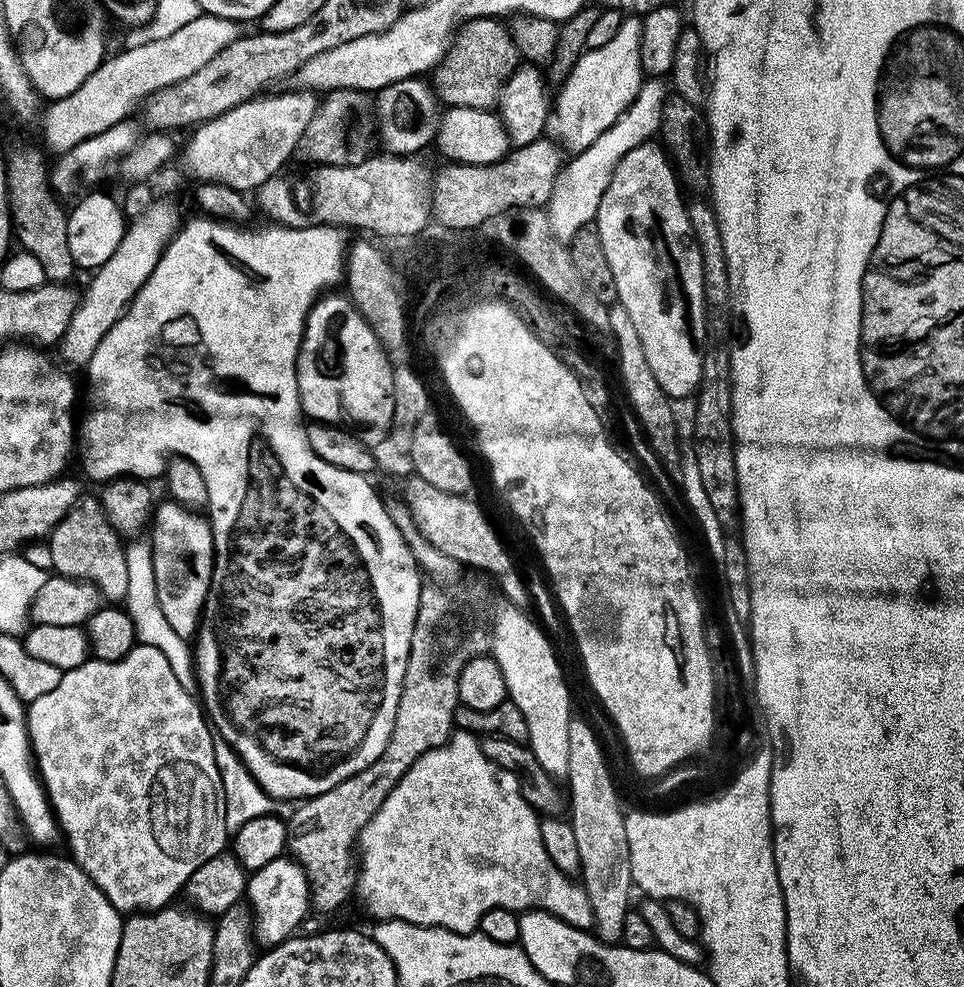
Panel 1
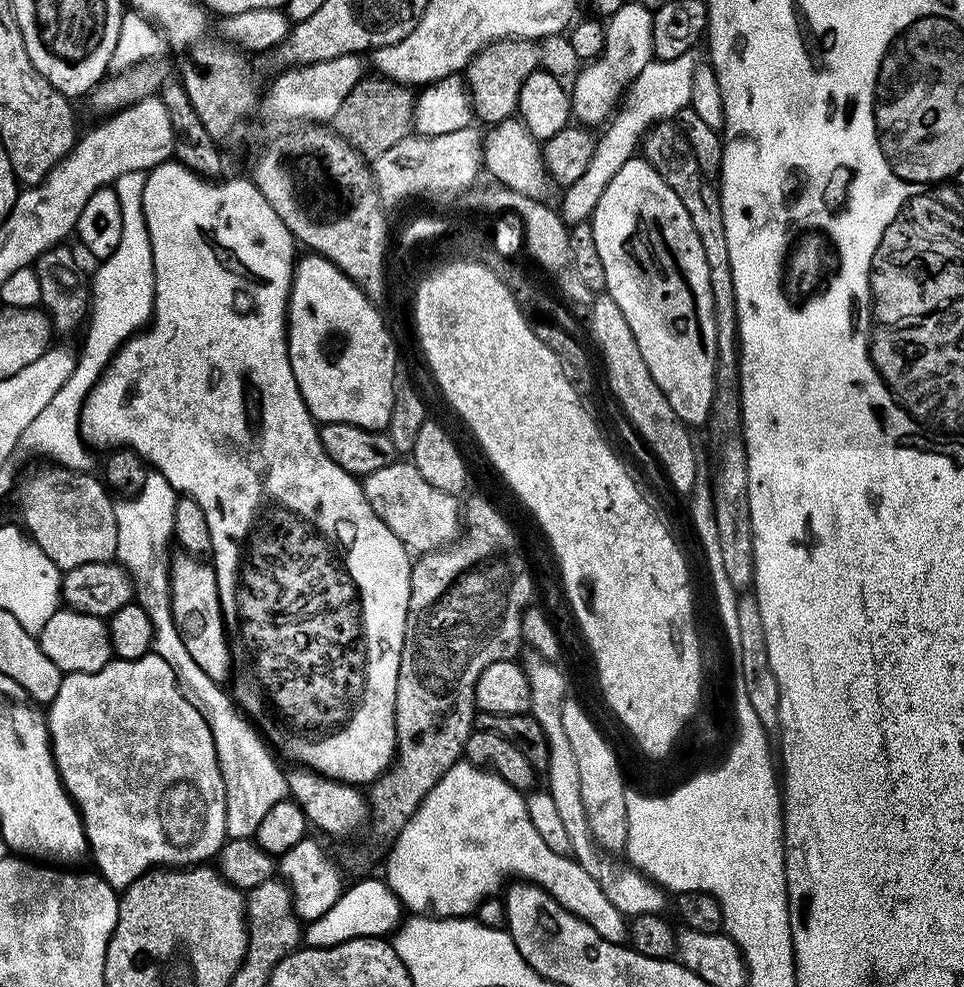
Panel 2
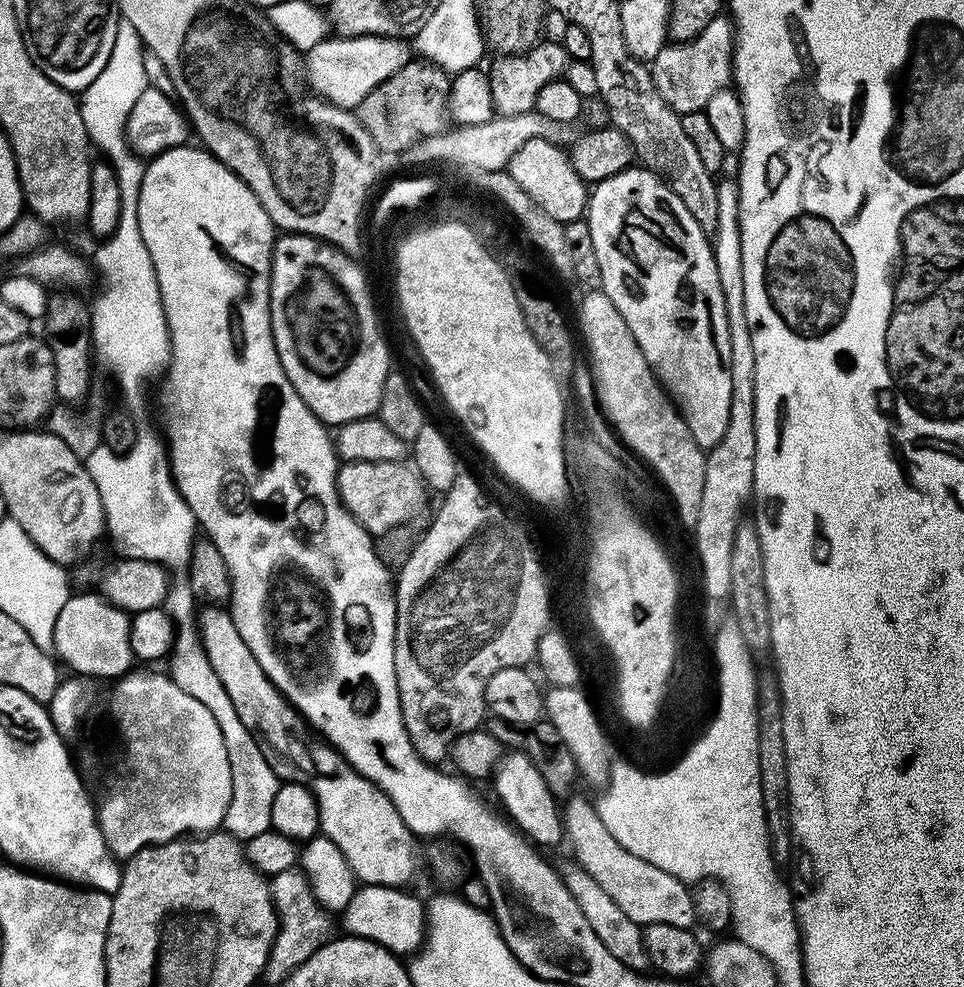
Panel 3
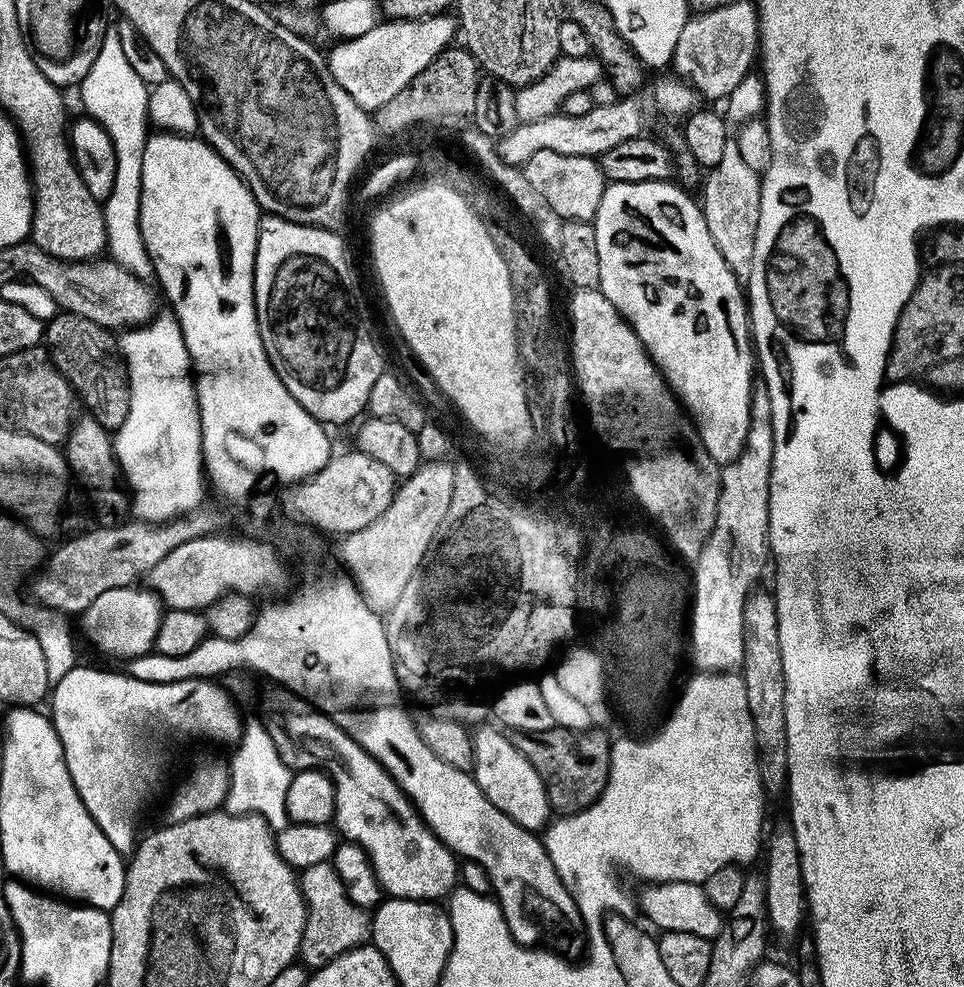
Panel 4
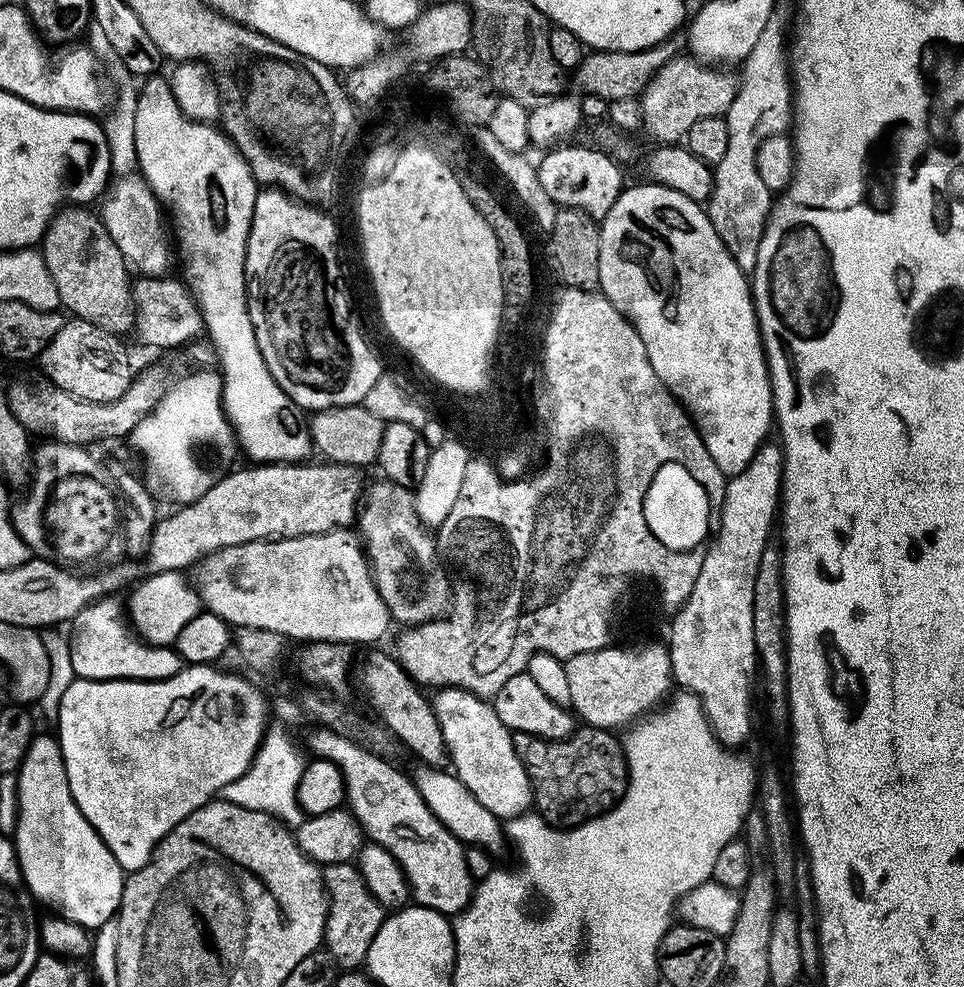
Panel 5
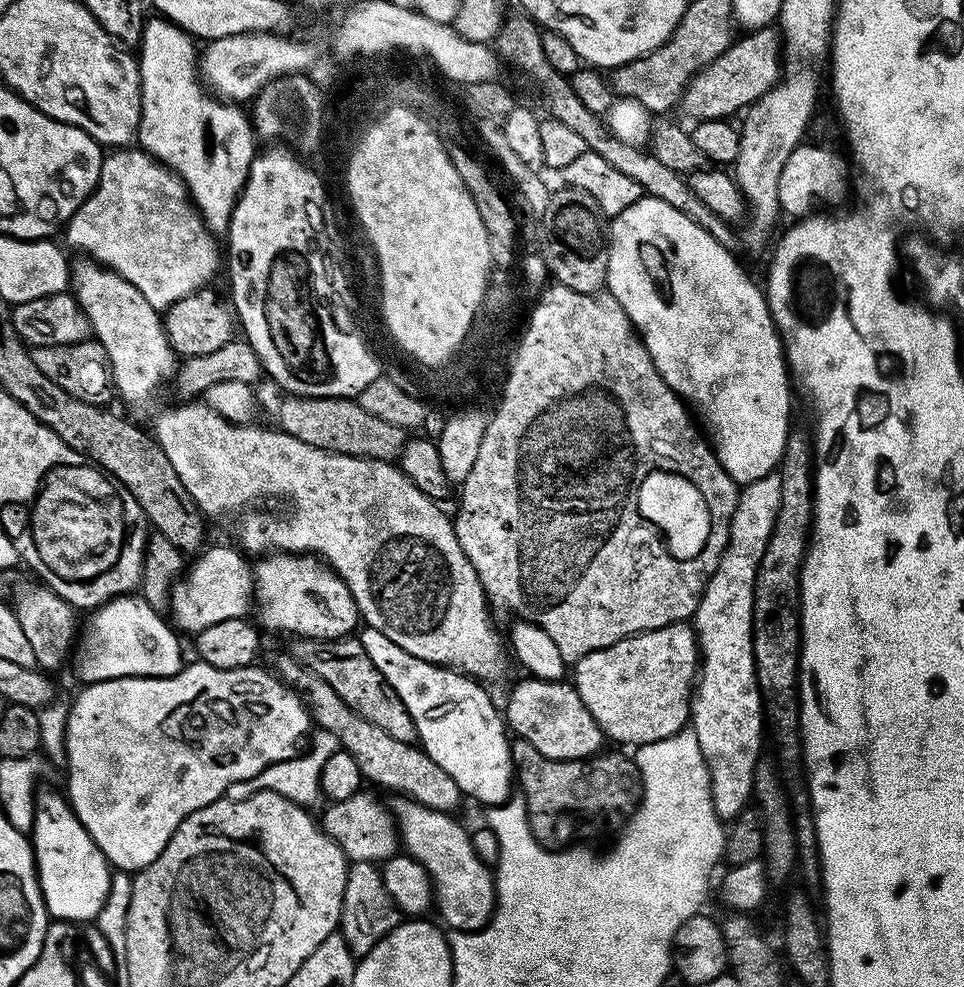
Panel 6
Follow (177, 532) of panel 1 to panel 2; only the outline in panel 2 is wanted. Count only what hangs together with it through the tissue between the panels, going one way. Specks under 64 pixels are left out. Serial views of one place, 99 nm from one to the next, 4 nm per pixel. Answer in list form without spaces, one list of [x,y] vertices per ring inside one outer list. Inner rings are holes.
[[[180,550],[177,553],[177,556],[175,553],[171,557],[168,573],[172,613],[174,622],[178,626],[178,634],[182,634],[182,646],[186,646],[190,658],[198,662],[201,670],[206,670],[211,680],[227,681],[234,668],[234,657],[228,630],[224,627],[216,569],[211,563],[205,562],[201,557],[191,556],[189,552]]]

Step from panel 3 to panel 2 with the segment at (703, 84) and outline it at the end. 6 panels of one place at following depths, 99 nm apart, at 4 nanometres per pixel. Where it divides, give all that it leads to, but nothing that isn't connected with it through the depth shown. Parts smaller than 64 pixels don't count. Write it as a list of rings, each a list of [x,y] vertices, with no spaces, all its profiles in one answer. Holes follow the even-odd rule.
[[[687,52],[682,54],[682,58],[653,58],[646,66],[642,66],[642,74],[631,80],[618,111],[603,129],[604,137],[601,135],[597,139],[594,158],[590,160],[586,174],[582,174],[582,178],[578,178],[578,182],[569,188],[563,189],[564,201],[558,204],[558,211],[569,225],[583,224],[591,217],[598,206],[598,198],[602,198],[606,186],[610,186],[610,178],[614,178],[625,162],[637,155],[644,136],[653,124],[671,121],[679,117],[682,109],[691,105],[690,90],[694,87],[694,70],[698,63],[697,57],[694,57],[692,52]]]

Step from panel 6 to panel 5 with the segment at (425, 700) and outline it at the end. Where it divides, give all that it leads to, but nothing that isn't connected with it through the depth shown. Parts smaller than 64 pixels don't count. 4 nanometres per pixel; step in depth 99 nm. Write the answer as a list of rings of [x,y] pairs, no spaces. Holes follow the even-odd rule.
[[[461,688],[439,689],[431,697],[430,703],[448,747],[454,774],[468,787],[470,794],[474,794],[474,798],[478,798],[478,802],[482,802],[486,810],[501,818],[521,816],[523,812],[529,811],[532,804],[532,784],[512,745],[512,732],[498,718],[495,707],[487,699],[475,696],[473,692],[464,692]]]

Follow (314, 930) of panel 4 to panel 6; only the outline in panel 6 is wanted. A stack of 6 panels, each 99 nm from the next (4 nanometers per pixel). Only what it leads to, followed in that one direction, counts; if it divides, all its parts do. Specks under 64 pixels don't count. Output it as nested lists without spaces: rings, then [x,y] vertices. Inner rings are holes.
[[[351,862],[348,865],[346,894],[342,894],[342,914],[340,915],[339,933],[344,937],[346,946],[350,946],[352,955],[362,958],[390,934],[402,922],[402,913],[390,898],[386,882],[382,882],[380,868],[370,862]]]

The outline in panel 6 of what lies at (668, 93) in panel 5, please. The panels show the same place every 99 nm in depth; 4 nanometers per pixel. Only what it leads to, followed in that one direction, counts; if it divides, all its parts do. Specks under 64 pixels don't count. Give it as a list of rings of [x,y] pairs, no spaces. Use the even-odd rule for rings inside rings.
[[[775,27],[757,28],[737,39],[718,58],[700,69],[684,88],[678,103],[679,110],[689,116],[689,121],[722,120],[743,113],[756,99],[769,92],[782,75],[782,41]]]

